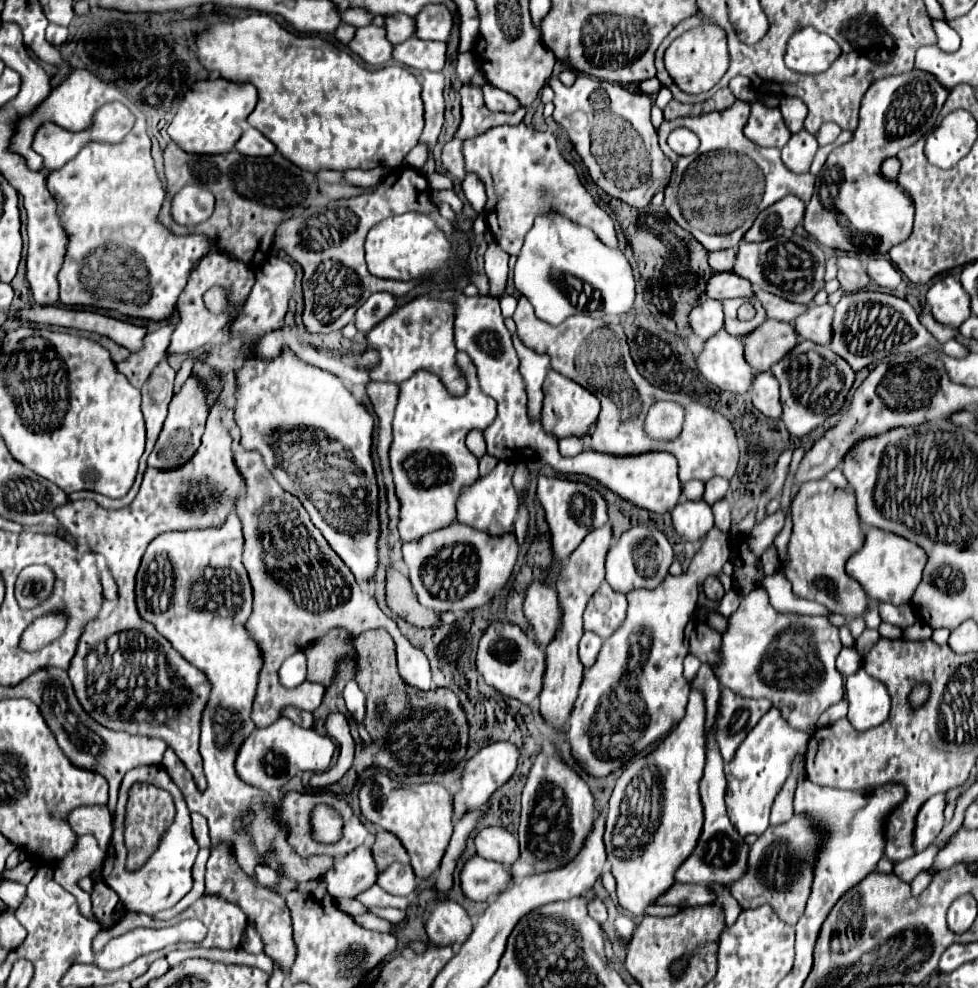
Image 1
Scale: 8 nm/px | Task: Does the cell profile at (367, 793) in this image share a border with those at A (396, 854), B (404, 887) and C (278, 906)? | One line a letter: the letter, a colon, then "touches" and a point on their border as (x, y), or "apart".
A: touches (400, 841)
B: touches (413, 870)
C: apart

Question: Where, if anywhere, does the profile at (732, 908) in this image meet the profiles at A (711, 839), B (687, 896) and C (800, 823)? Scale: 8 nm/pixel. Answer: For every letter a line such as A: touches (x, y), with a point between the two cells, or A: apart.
A: touches (719, 883)
B: touches (713, 891)
C: touches (735, 898)

